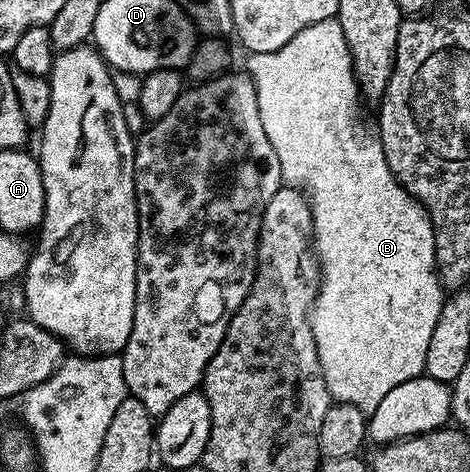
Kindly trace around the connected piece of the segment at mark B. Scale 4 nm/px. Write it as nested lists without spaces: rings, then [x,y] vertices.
[[[338,19],[313,22],[305,26],[301,34],[289,38],[289,42],[281,46],[281,50],[253,52],[246,58],[248,60],[245,72],[255,84],[257,106],[261,110],[261,126],[265,126],[265,134],[269,134],[269,142],[273,142],[273,150],[277,150],[277,162],[281,162],[283,184],[288,188],[298,188],[311,203],[313,247],[319,258],[321,273],[319,293],[315,299],[315,305],[311,308],[311,329],[313,338],[317,342],[317,354],[321,362],[325,386],[331,392],[332,401],[352,404],[360,408],[362,412],[370,414],[373,410],[377,410],[381,398],[385,398],[385,394],[389,394],[393,386],[401,386],[401,382],[424,375],[425,372],[425,354],[429,350],[429,338],[433,338],[433,326],[437,326],[437,318],[445,303],[445,289],[439,278],[439,269],[435,266],[435,231],[431,216],[393,174],[378,135],[372,129],[370,132],[359,121],[359,100],[361,101],[359,81],[355,78],[351,47],[345,42],[345,30],[341,30]]]

